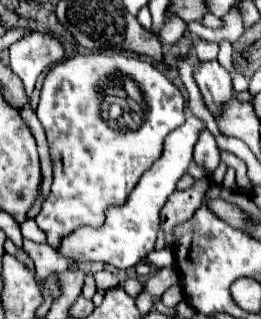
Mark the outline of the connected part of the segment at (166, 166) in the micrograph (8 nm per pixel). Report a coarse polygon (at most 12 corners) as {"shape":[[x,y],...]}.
{"shape":[[204,122],[168,134],[160,160],[56,252],[118,270],[154,250],[160,210],[192,162]]}

